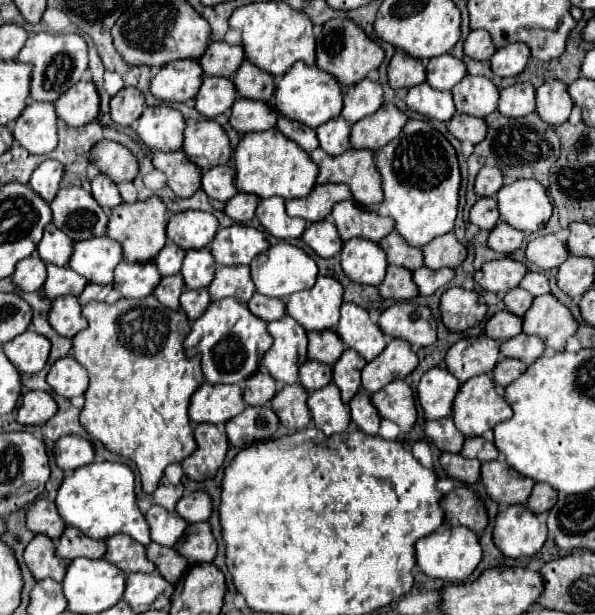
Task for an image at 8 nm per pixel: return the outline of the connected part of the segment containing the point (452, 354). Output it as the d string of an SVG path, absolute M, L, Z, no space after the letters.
M484 336L462 338L448 348L444 364L452 376L456 376L460 382L466 382L472 376L492 372L498 356L498 342Z

